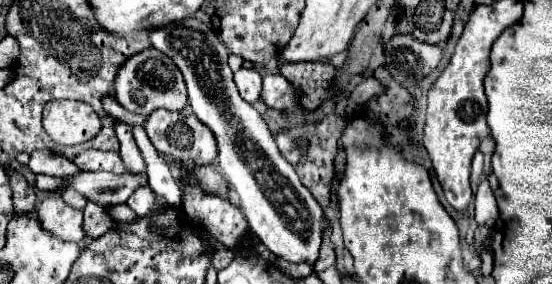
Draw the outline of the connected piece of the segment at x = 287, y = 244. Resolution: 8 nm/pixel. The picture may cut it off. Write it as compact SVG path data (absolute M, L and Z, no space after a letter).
M186 18L184 22L150 30L150 42L156 50L168 54L184 74L188 102L196 118L216 136L220 172L238 196L238 204L242 206L250 230L278 258L286 262L314 264L320 256L324 230L328 228L324 212L310 190L300 182L296 170L280 154L262 116L252 104L240 98L232 80L232 70L226 62L230 52L218 34L200 20Z

